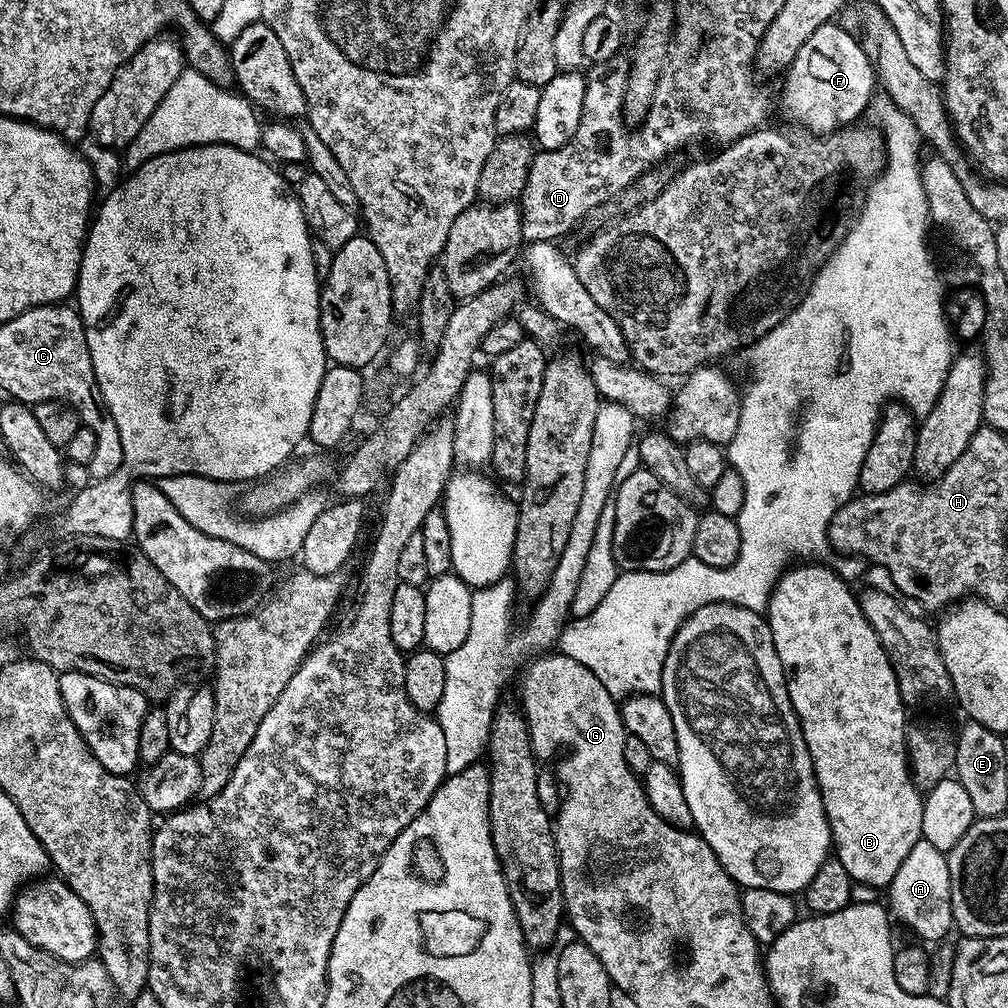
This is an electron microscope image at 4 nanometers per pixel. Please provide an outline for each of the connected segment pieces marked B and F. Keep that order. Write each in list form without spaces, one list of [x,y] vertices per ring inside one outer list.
[[[804,562],[799,565],[801,568],[795,568],[796,566],[789,567],[787,571],[781,575],[780,579],[776,582],[776,587],[772,590],[772,595],[768,597],[766,601],[766,619],[770,626],[770,634],[774,638],[774,650],[778,650],[778,658],[782,662],[784,667],[784,677],[788,683],[788,693],[790,694],[790,702],[794,706],[796,711],[796,717],[800,719],[800,729],[802,734],[806,738],[806,746],[810,750],[810,758],[812,759],[812,765],[814,766],[814,774],[816,775],[816,781],[818,782],[818,790],[822,794],[822,802],[824,803],[824,809],[826,810],[826,818],[830,822],[830,830],[832,831],[832,846],[834,849],[834,856],[842,862],[842,866],[846,868],[846,873],[858,884],[865,884],[866,886],[874,887],[879,890],[887,889],[895,874],[898,873],[898,868],[902,866],[902,862],[905,861],[906,856],[913,849],[914,844],[919,842],[922,838],[922,806],[924,805],[924,796],[921,789],[917,788],[912,781],[912,774],[909,772],[909,760],[908,749],[905,748],[905,731],[906,721],[904,722],[904,711],[906,711],[906,705],[904,699],[900,697],[900,691],[898,690],[898,682],[894,678],[894,670],[890,666],[888,661],[888,655],[886,650],[882,646],[882,642],[878,638],[878,634],[874,630],[874,626],[870,626],[870,622],[866,618],[866,614],[862,614],[860,609],[860,602],[857,593],[851,592],[849,581],[844,580],[831,566],[824,562]]]
[[[836,22],[818,26],[806,38],[802,50],[798,50],[794,62],[783,73],[783,80],[780,108],[790,123],[797,124],[792,126],[808,134],[827,134],[855,125],[859,121],[856,119],[867,113],[878,88],[876,70],[864,53],[863,43]]]

